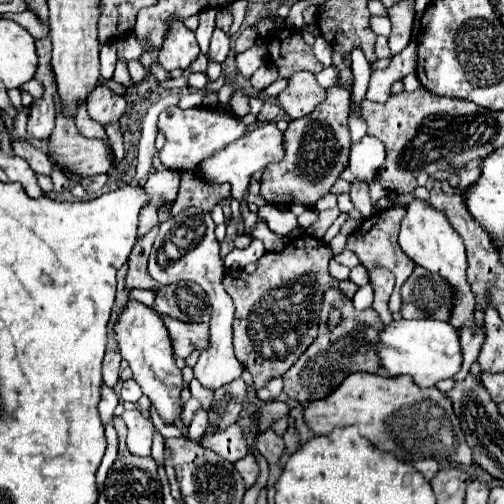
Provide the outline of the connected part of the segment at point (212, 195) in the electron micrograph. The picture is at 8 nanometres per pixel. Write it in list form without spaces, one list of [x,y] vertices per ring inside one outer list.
[[[192,168],[182,170],[180,178],[182,178],[180,192],[178,192],[178,198],[174,200],[170,216],[178,214],[186,206],[198,206],[204,212],[210,212],[214,204],[218,204],[230,196],[228,182],[224,182],[220,186],[208,186],[208,182],[200,182],[200,178],[196,178],[196,174],[192,174]]]

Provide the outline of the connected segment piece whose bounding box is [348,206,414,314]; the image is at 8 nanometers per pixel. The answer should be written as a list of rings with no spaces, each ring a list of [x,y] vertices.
[[[390,206],[386,210],[380,210],[378,214],[362,220],[360,228],[352,236],[348,236],[348,248],[358,254],[360,264],[364,264],[368,270],[388,268],[396,276],[396,288],[394,288],[392,298],[390,298],[392,314],[400,312],[400,306],[402,306],[400,286],[406,282],[406,278],[410,276],[410,272],[414,268],[414,262],[404,254],[404,250],[400,250],[400,244],[398,244],[398,230],[400,230],[400,220],[404,218],[404,214],[406,214],[404,206]]]

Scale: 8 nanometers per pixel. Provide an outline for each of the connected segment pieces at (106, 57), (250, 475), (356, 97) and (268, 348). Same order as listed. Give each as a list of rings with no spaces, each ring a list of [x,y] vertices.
[[[106,42],[100,50],[100,74],[104,80],[110,80],[116,66],[116,46],[112,42]]]
[[[248,452],[244,458],[240,458],[234,466],[236,466],[236,470],[242,474],[242,478],[244,478],[244,482],[246,482],[246,488],[250,488],[250,486],[256,482],[256,478],[260,476],[260,466],[256,466],[256,460],[252,458],[250,452]]]
[[[354,48],[352,54],[352,72],[354,72],[354,88],[352,88],[352,102],[362,102],[364,94],[368,90],[368,78],[370,78],[370,64],[364,58],[364,52]]]
[[[304,234],[296,240],[290,240],[282,252],[266,252],[258,260],[256,272],[250,276],[244,270],[226,270],[224,286],[236,306],[234,324],[232,324],[236,358],[246,364],[248,372],[254,376],[256,388],[264,388],[274,376],[282,376],[298,360],[298,356],[312,344],[318,330],[316,322],[318,322],[318,310],[320,310],[320,294],[324,290],[328,290],[330,286],[336,286],[350,298],[356,294],[354,282],[340,282],[330,276],[328,272],[330,258],[332,258],[332,250],[322,240]]]

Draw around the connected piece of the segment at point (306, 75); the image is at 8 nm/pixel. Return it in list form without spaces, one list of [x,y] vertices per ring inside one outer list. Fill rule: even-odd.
[[[296,72],[288,78],[288,86],[276,96],[276,102],[294,118],[310,114],[324,100],[324,88],[314,80],[312,72]]]

